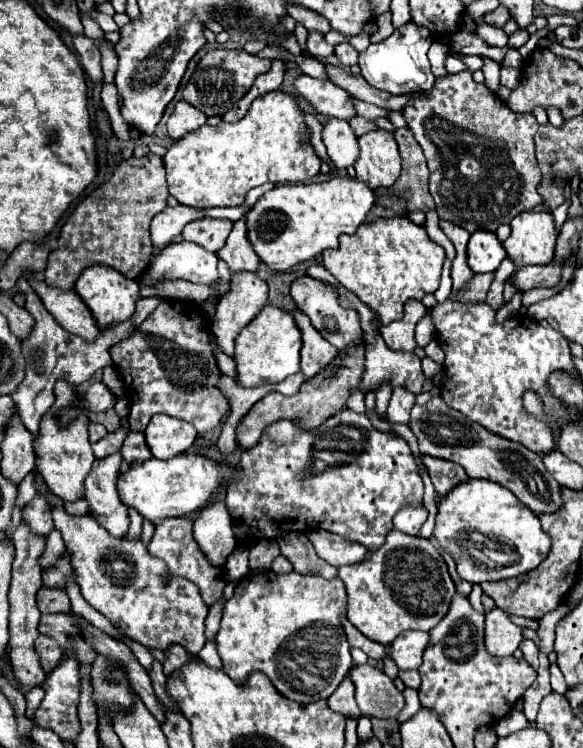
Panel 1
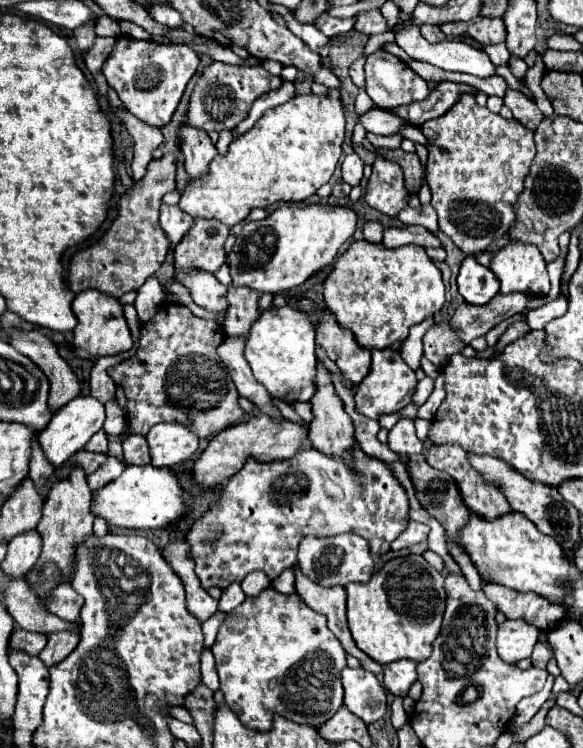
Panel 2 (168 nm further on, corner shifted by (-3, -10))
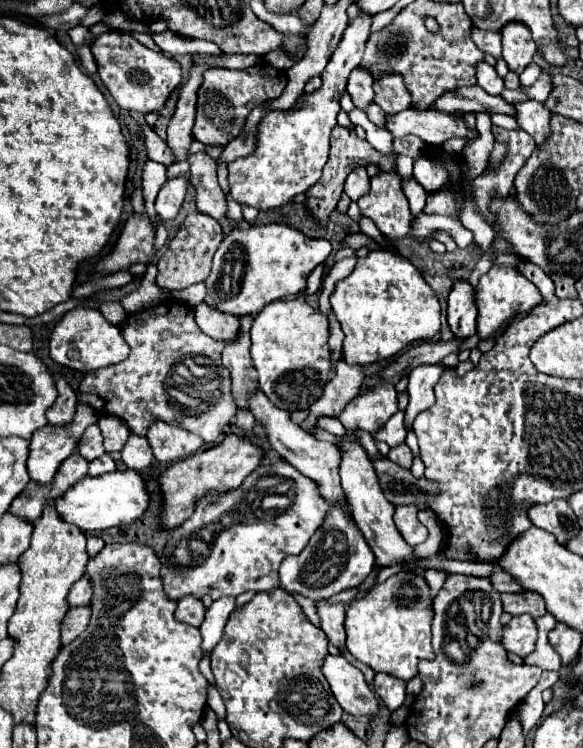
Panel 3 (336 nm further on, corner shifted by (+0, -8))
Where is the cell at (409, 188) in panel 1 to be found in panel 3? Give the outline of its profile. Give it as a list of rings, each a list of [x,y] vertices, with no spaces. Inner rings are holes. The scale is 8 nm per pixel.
[[[336,126],[334,132],[332,132],[332,138],[330,138],[330,160],[326,162],[326,168],[324,168],[324,174],[322,174],[322,180],[318,180],[318,184],[314,184],[306,196],[306,206],[310,208],[310,212],[320,220],[320,222],[326,222],[330,212],[336,208],[338,200],[340,200],[340,194],[342,194],[342,184],[350,172],[350,168],[356,168],[356,166],[366,166],[368,162],[374,162],[380,170],[394,170],[396,168],[396,158],[398,154],[390,154],[390,156],[384,156],[382,152],[378,152],[376,148],[372,148],[372,144],[368,144],[366,140],[358,138],[356,132],[352,130],[346,130],[342,126]]]

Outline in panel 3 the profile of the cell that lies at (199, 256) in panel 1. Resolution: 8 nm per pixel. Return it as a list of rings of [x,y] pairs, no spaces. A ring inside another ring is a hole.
[[[200,302],[194,306],[196,324],[206,332],[208,336],[214,336],[216,340],[234,340],[238,332],[238,318],[228,312],[218,312],[218,308],[208,306],[206,302]]]

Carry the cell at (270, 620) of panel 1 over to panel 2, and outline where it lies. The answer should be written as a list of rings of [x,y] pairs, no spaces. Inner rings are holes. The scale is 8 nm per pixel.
[[[269,586],[257,598],[247,598],[241,606],[237,606],[231,614],[225,616],[211,652],[217,664],[221,692],[229,708],[237,714],[241,724],[251,730],[271,730],[275,714],[281,714],[283,718],[297,724],[309,724],[319,728],[343,704],[341,670],[347,666],[345,650],[341,648],[333,632],[327,628],[325,618],[305,606],[299,594],[283,596]]]

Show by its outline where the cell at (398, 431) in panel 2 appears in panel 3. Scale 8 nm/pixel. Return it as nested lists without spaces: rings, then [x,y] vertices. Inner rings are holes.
[[[406,442],[390,448],[388,458],[390,458],[392,462],[396,462],[396,464],[402,464],[402,468],[410,468],[410,466],[412,466],[412,450],[408,448]]]

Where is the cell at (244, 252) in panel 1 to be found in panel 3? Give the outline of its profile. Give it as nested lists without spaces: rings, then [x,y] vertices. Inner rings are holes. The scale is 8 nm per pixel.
[[[252,316],[240,318],[238,336],[226,342],[222,352],[222,364],[232,374],[232,388],[234,398],[240,408],[246,408],[246,384],[256,384],[256,376],[252,376],[252,358],[250,358],[250,326]]]

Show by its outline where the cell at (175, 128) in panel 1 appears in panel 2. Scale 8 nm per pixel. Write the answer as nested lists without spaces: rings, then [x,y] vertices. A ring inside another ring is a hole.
[[[193,126],[181,128],[181,152],[189,178],[203,178],[209,172],[209,162],[217,156],[209,134]]]

